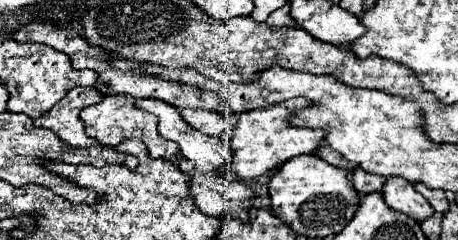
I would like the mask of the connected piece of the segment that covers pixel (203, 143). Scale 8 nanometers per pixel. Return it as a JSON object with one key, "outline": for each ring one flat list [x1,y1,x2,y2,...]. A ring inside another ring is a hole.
{"outline":[[137,99,135,105,143,111,149,111,153,115,157,115,159,119,159,133,165,139,177,141,181,153,185,155,185,159,195,163,195,171,193,171,193,181,191,181,191,193,195,197,197,207,201,209,201,213,205,215,213,215,213,217,221,217,221,215,229,215,229,217,237,217,239,221,245,221,245,217,249,217,249,209,253,207,249,201,255,197,255,193,237,177,233,177,225,165,231,161,231,153,229,153,229,143,221,137,209,137,197,129,191,129,179,115,179,111,171,105,165,105,165,101,155,101,155,99]]}

